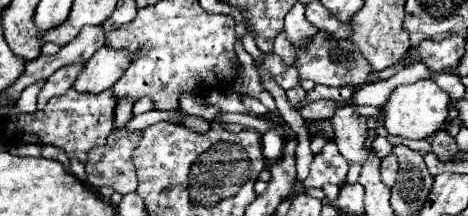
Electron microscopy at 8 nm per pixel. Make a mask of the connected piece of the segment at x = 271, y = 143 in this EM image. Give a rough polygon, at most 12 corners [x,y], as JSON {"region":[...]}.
{"region":[[270,127],[262,135],[262,151],[270,163],[284,147],[282,135]]}

